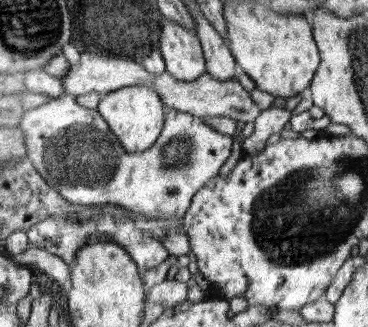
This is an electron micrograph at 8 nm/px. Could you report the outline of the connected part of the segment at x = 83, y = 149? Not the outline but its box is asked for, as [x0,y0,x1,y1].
[20,94,233,219]

